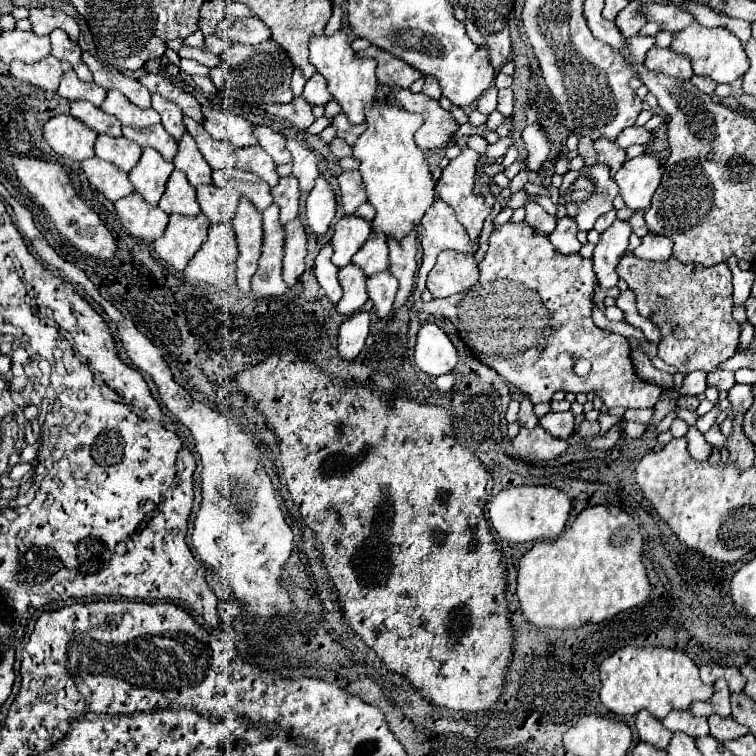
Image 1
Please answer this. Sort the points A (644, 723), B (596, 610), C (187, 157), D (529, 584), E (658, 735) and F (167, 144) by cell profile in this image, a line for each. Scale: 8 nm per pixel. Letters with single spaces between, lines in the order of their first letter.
A E
B D
C
F

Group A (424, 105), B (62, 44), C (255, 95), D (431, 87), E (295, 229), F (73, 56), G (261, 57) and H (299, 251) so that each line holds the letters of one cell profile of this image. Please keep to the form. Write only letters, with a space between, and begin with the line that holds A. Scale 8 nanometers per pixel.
A
B F
C G
D
E H

